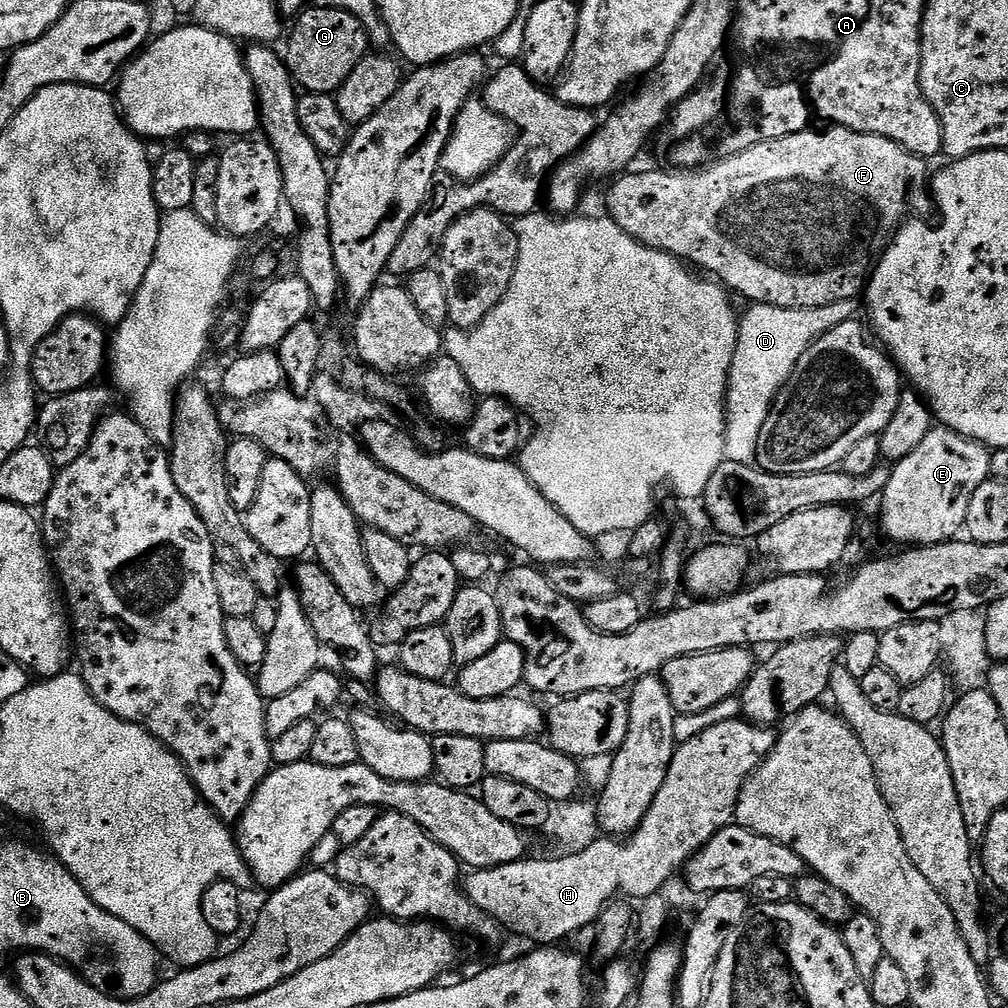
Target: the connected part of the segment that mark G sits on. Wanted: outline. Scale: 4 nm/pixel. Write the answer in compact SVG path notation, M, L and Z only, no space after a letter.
M319 6L305 7L295 17L293 24L296 25L292 28L292 37L288 40L288 52L286 51L286 63L293 81L308 94L339 93L358 62L369 55L370 41L364 24L346 10Z

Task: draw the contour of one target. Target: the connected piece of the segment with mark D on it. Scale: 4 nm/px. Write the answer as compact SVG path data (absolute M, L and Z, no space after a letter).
M856 300L830 302L830 306L817 308L783 308L769 304L752 304L749 312L739 317L740 333L734 350L734 362L730 366L728 375L728 399L726 401L726 415L728 418L728 436L724 439L724 458L730 462L755 465L758 438L762 434L762 426L770 414L772 405L776 403L776 395L784 389L792 377L792 371L798 366L802 354L822 334L834 330L834 326L842 326L842 322L853 319L857 315Z

